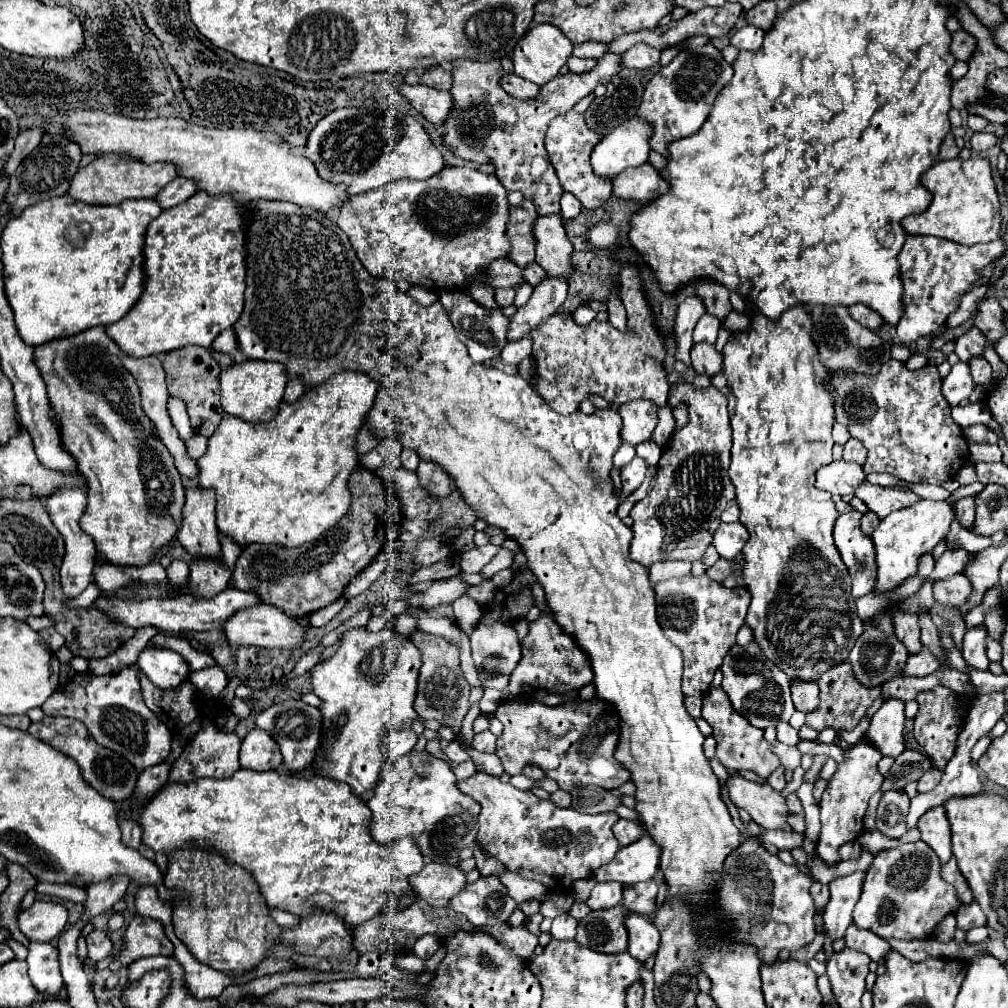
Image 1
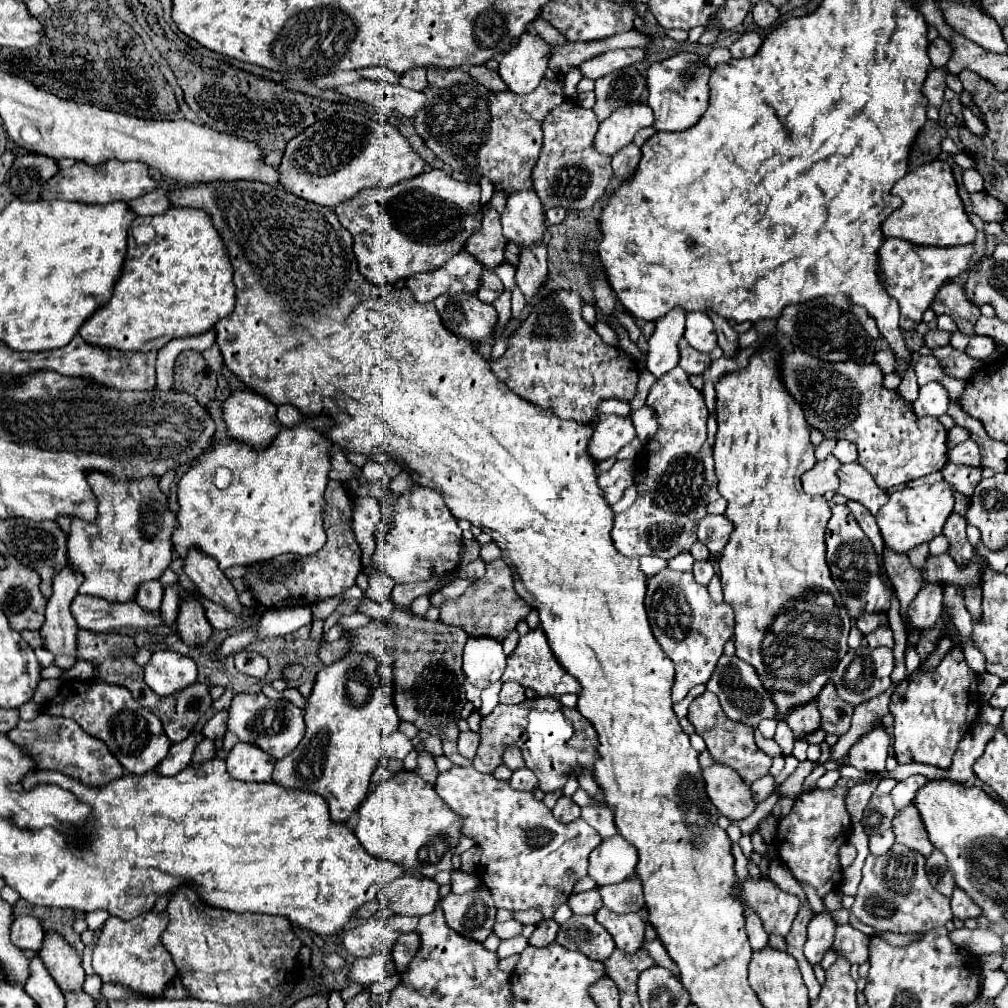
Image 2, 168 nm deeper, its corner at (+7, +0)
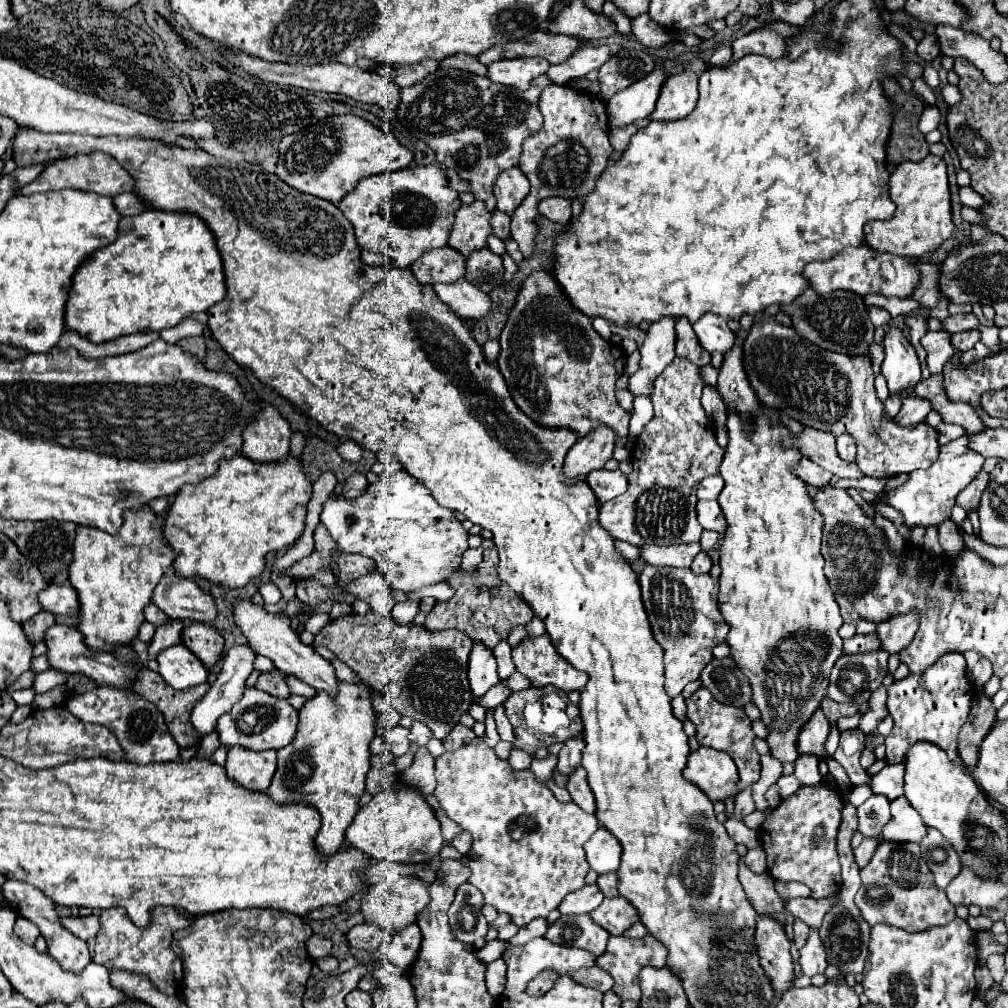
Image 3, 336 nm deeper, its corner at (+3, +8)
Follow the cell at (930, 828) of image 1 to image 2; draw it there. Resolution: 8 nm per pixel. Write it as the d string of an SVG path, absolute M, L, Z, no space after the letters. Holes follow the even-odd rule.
M908 805L896 813L896 817L892 819L892 831L896 835L896 843L910 847L922 853L924 857L928 857L934 851L934 845L930 843L914 805Z

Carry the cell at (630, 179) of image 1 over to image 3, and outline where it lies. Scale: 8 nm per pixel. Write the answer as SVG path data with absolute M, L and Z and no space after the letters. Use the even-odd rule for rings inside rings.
M626 125L626 127L620 127L620 131L610 131L610 143L612 147L618 151L618 153L624 153L630 145L630 139L632 135L638 131L636 125Z

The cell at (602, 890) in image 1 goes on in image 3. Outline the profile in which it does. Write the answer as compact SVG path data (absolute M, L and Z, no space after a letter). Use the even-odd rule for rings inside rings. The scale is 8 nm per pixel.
M584 885L582 889L566 895L566 899L560 903L562 915L580 915L580 913L592 913L600 903L604 895L598 889L598 885Z

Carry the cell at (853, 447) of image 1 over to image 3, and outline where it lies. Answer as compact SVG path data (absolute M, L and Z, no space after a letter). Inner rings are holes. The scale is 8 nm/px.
M840 435L836 439L836 445L838 445L838 453L842 455L842 459L846 459L846 461L856 459L856 441L850 435Z

